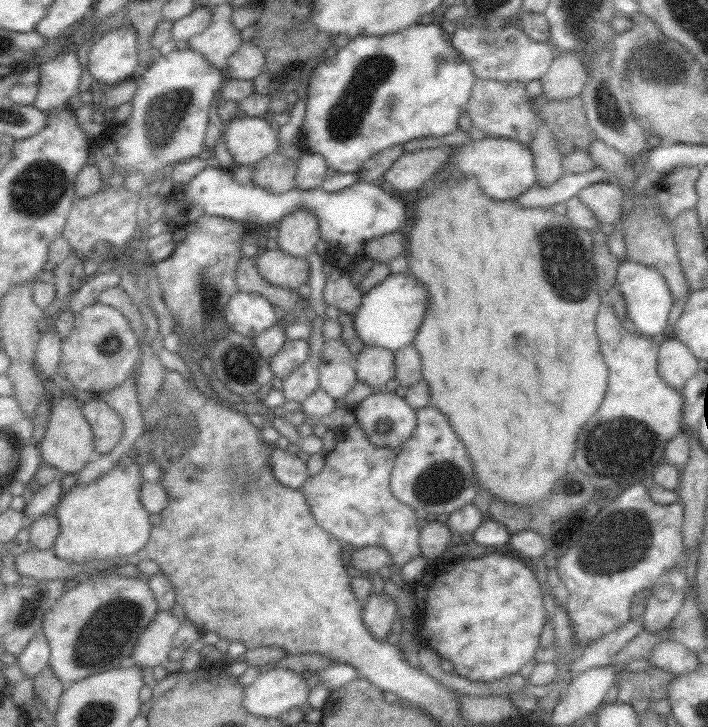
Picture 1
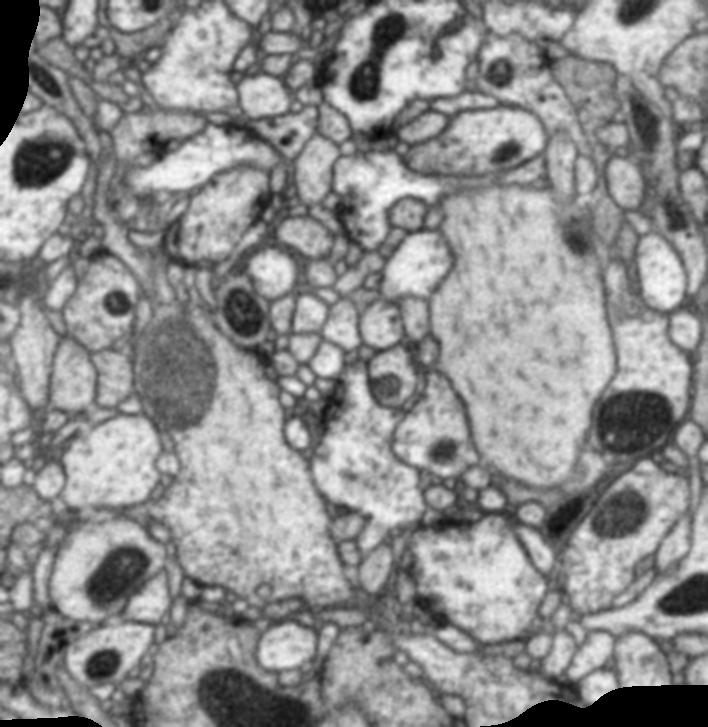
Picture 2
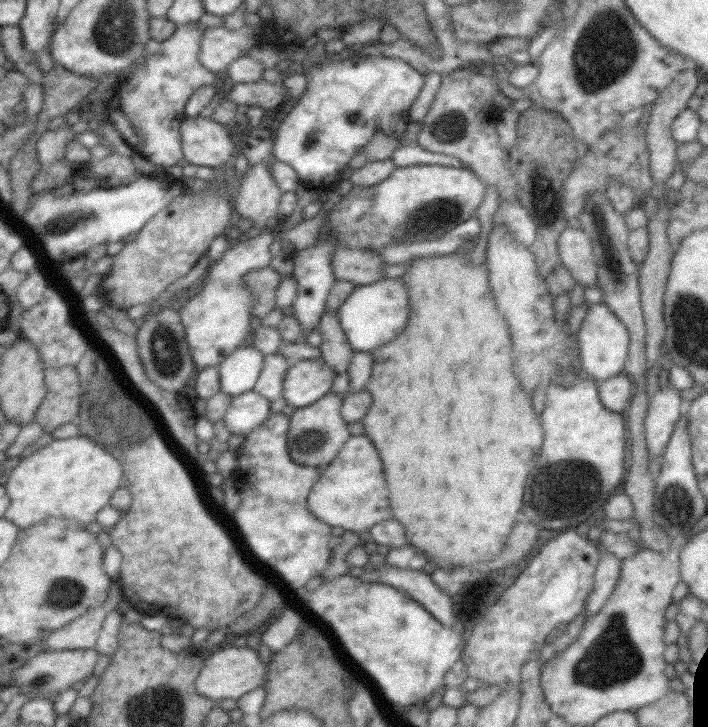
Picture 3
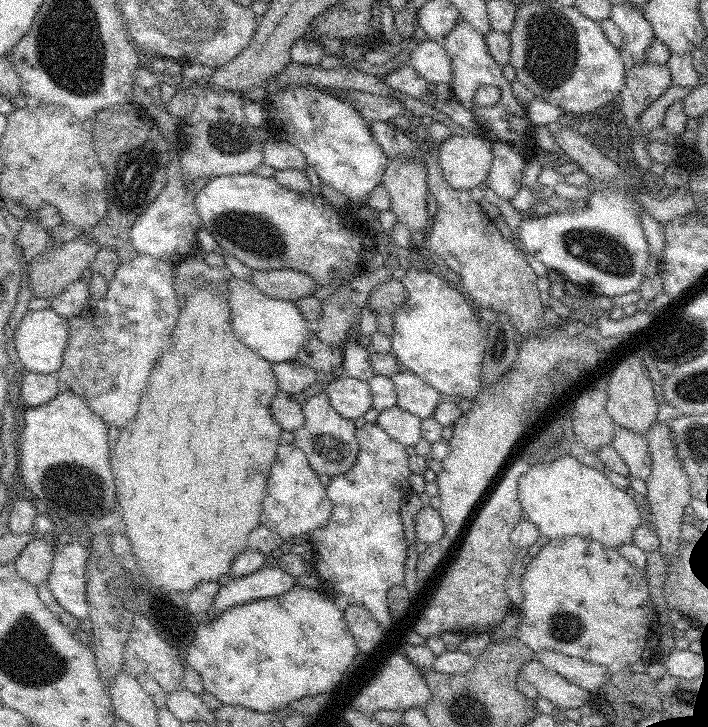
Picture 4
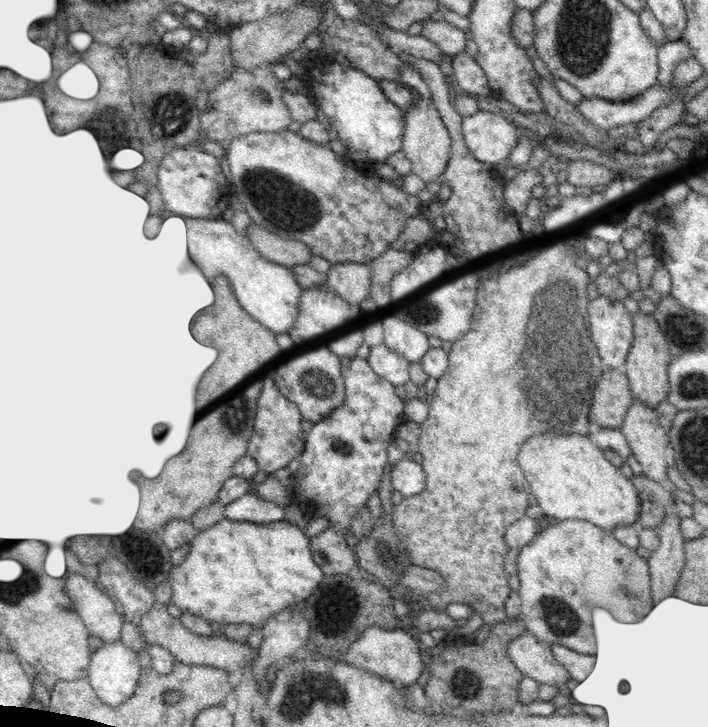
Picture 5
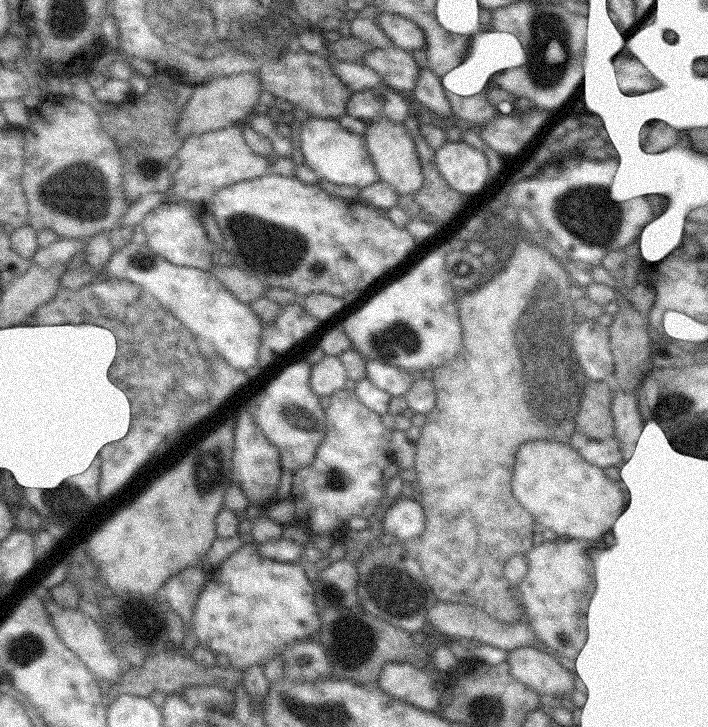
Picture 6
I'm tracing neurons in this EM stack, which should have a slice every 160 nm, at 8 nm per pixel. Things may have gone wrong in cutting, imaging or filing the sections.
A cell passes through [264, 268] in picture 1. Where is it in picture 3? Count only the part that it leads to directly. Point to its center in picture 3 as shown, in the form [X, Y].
[262, 283]

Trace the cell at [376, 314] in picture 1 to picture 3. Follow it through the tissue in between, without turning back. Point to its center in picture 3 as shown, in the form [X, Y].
[374, 315]

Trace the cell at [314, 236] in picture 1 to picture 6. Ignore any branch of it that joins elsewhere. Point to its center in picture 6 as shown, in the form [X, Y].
[389, 142]

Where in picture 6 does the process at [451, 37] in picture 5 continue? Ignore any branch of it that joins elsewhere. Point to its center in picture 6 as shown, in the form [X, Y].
[398, 69]

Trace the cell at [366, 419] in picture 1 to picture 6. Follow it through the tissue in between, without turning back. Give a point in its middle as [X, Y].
[287, 412]

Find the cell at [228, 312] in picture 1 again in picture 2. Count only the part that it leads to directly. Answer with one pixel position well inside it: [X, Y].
[274, 275]

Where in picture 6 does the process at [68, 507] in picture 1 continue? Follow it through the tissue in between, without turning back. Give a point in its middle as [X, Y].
[566, 495]

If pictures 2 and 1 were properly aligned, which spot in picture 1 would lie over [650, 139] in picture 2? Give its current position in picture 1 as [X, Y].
[637, 168]

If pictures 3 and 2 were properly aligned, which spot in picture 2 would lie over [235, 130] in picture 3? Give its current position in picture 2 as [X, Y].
[293, 79]

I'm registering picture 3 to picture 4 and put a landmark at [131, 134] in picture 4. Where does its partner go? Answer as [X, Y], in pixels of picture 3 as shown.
[542, 129]

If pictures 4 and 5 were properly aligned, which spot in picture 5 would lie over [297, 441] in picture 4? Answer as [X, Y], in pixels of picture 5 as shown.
[287, 377]

